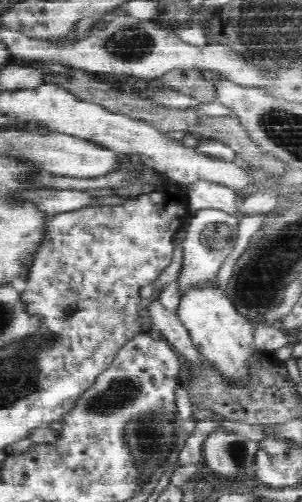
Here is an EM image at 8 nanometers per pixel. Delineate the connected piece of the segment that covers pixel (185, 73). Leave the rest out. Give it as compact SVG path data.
M176 67L162 73L156 82L171 90L195 97L199 103L217 102L214 84L209 82L199 69Z

